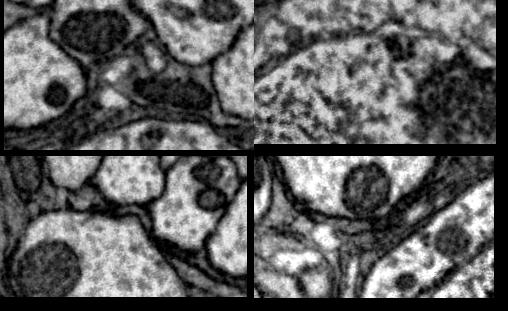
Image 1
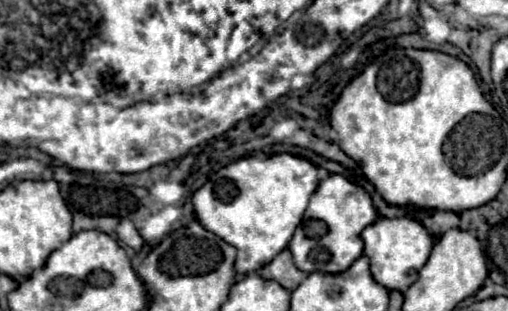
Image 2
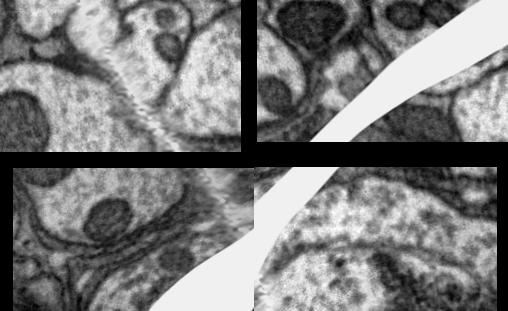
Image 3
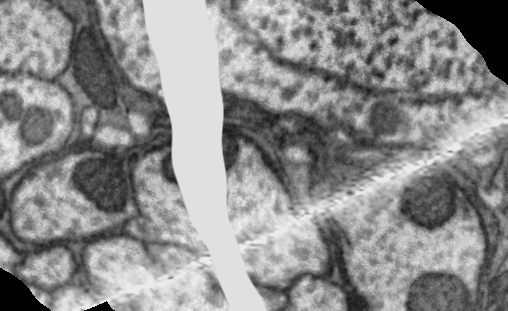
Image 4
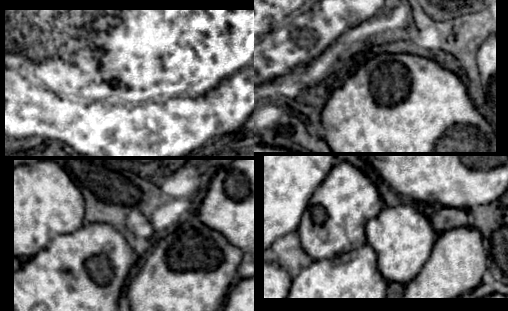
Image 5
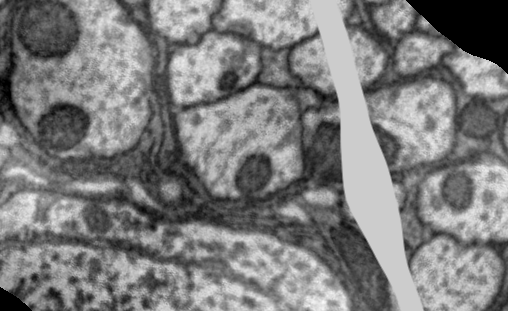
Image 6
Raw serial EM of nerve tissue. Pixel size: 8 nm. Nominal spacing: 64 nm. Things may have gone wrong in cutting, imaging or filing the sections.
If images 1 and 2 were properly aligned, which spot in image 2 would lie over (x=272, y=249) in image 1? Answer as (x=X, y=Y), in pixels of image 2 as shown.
(x=489, y=14)

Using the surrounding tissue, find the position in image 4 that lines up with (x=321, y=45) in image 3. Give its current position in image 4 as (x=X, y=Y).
(x=110, y=163)

